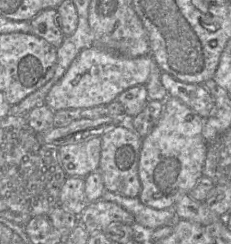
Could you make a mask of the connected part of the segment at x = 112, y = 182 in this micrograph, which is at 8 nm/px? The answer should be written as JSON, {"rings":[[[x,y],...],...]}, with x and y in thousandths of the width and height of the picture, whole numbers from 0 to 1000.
{"rings":[[[567,500],[433,557],[424,697],[455,775],[545,807],[597,807],[610,750],[597,676],[615,566],[576,537]]]}

